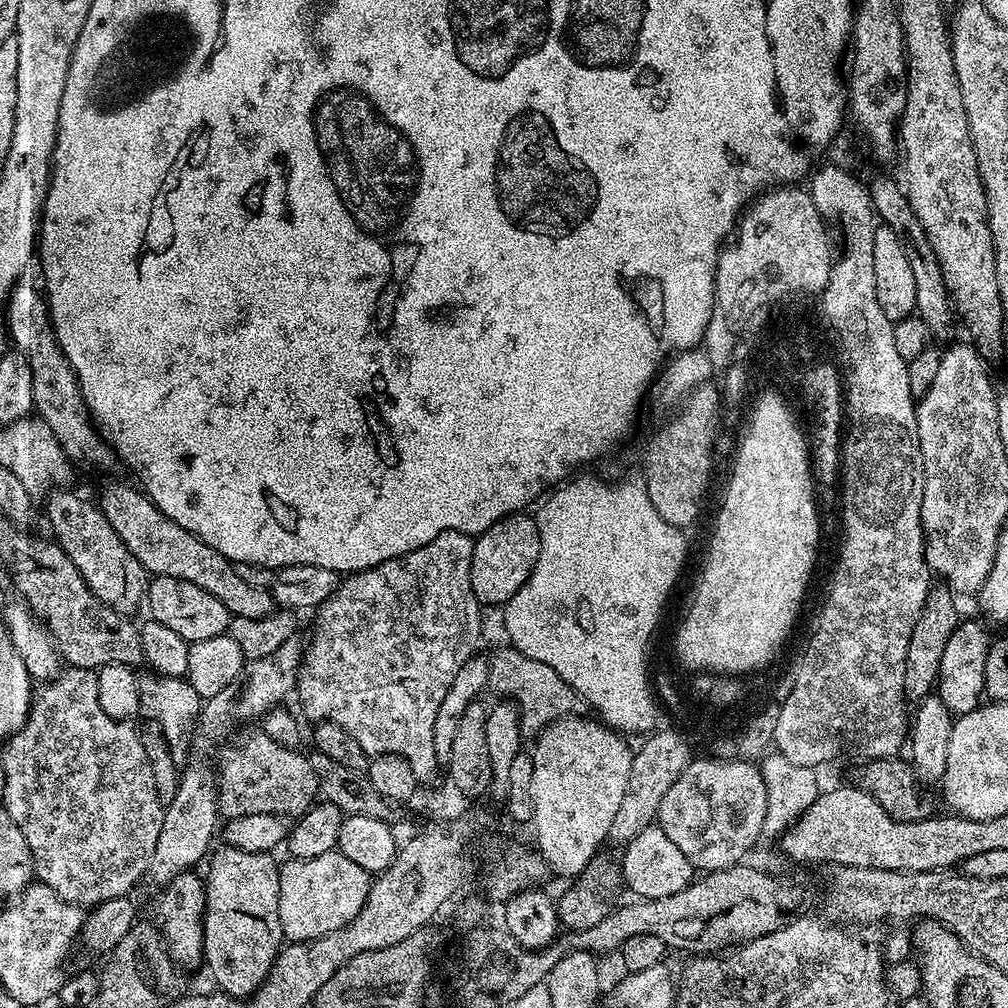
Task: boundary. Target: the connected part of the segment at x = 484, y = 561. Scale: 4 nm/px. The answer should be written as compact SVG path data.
M527 511L507 516L505 520L494 522L494 526L479 533L474 540L470 582L472 592L480 600L481 605L503 606L508 603L510 598L514 598L514 594L518 594L518 590L522 590L526 578L530 578L530 574L538 562L539 549L540 535L536 518Z

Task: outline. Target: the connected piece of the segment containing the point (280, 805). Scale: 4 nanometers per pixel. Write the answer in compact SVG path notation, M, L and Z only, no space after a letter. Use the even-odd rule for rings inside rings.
M256 730L253 736L246 737L241 748L225 754L224 761L220 764L220 772L218 768L216 803L219 815L228 820L242 818L246 814L270 814L281 818L303 816L317 799L320 783L314 774L311 759L307 755L303 756L302 753L303 751L274 742L263 730Z

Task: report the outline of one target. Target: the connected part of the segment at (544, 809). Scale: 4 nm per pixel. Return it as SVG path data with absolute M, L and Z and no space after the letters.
M573 714L565 716L562 720L555 720L553 724L548 725L543 732L540 733L534 740L534 745L531 749L532 761L534 762L534 790L532 797L534 798L534 810L532 811L531 827L536 827L536 844L544 861L547 862L549 869L553 873L556 872L560 876L568 876L567 878L575 878L584 871L584 867L590 862L590 858L594 858L601 851L600 843L603 845L608 838L610 830L610 822L614 822L614 814L618 814L618 806L622 806L622 798L626 794L626 786L630 782L630 766L632 765L632 757L634 755L633 745L628 745L621 733L611 729L607 724L599 719L579 720L579 715Z

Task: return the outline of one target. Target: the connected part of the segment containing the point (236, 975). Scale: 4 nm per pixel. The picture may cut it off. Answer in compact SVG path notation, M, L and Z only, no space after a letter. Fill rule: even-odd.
M227 846L217 847L211 853L208 864L208 876L206 875L206 891L208 894L208 905L204 907L204 959L203 963L208 964L208 972L216 979L215 987L226 993L228 996L237 998L247 998L252 996L264 985L264 979L272 973L275 966L276 956L280 953L280 949L284 947L286 941L284 939L284 931L282 930L282 922L278 914L278 886L280 885L280 864L272 861L273 858L266 852L247 852L246 850L238 850Z

